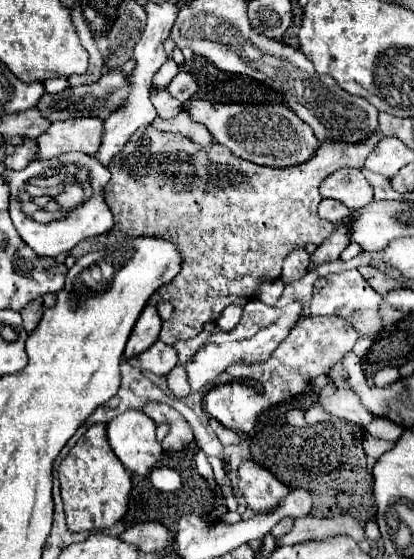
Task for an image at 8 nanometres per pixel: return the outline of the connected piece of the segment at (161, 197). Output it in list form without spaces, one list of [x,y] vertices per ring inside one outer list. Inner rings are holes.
[[[144,126],[126,142],[124,150],[108,166],[112,178],[104,188],[104,200],[114,214],[114,228],[104,236],[80,242],[72,252],[68,252],[68,256],[82,258],[88,252],[104,250],[106,246],[138,236],[166,238],[174,242],[174,246],[182,254],[182,270],[172,282],[166,284],[166,295],[156,292],[150,302],[156,305],[160,301],[168,300],[174,306],[171,318],[163,322],[159,340],[168,344],[175,344],[179,340],[186,341],[200,334],[206,322],[218,320],[226,306],[246,306],[250,300],[254,300],[262,282],[278,280],[282,262],[292,250],[306,248],[310,242],[320,246],[326,238],[330,238],[330,234],[334,232],[334,224],[326,220],[322,222],[316,212],[320,204],[318,186],[338,168],[348,166],[362,170],[370,150],[374,150],[380,138],[382,132],[374,132],[370,138],[358,144],[326,140],[318,146],[310,160],[298,166],[268,168],[242,160],[220,144],[198,146],[182,134],[158,132],[152,126]]]

